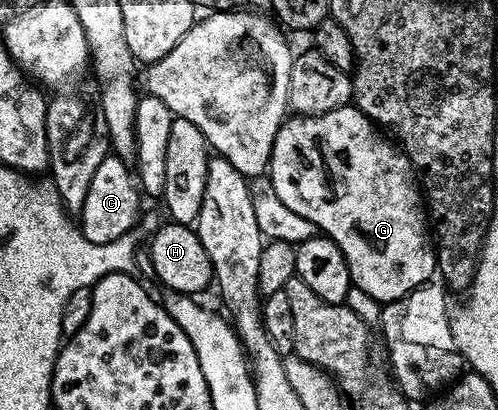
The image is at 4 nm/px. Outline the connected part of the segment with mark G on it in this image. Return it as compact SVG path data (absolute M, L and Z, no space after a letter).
M353 104L323 114L294 115L282 123L276 134L267 171L269 181L273 184L274 194L280 198L281 204L285 204L285 208L297 212L297 216L305 216L305 220L314 224L316 231L322 232L326 237L335 241L337 248L341 248L341 252L345 256L345 264L351 273L353 285L361 288L361 292L368 294L377 304L386 304L405 297L418 286L422 286L424 282L432 281L437 270L435 247L432 235L429 233L429 218L424 210L425 199L421 193L420 183L417 181L415 168L402 149L394 141L387 142L386 137L388 138L388 135Z

